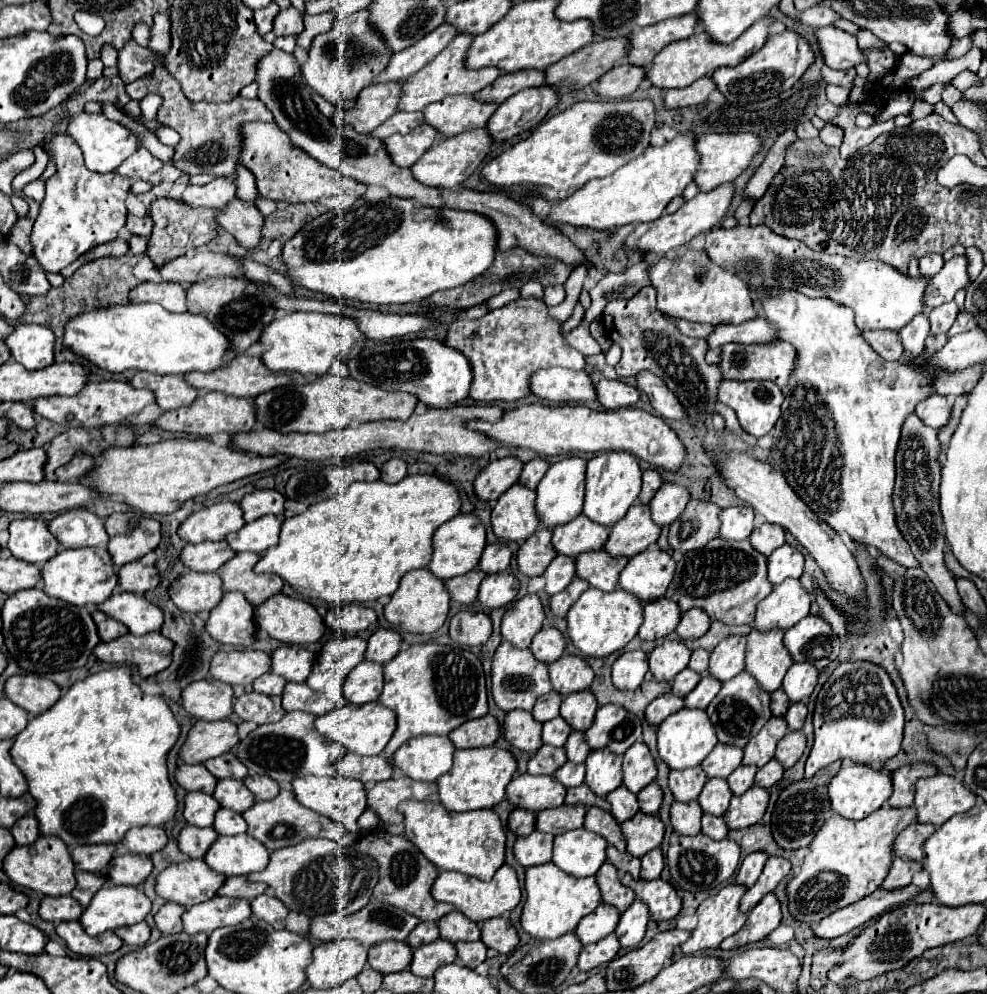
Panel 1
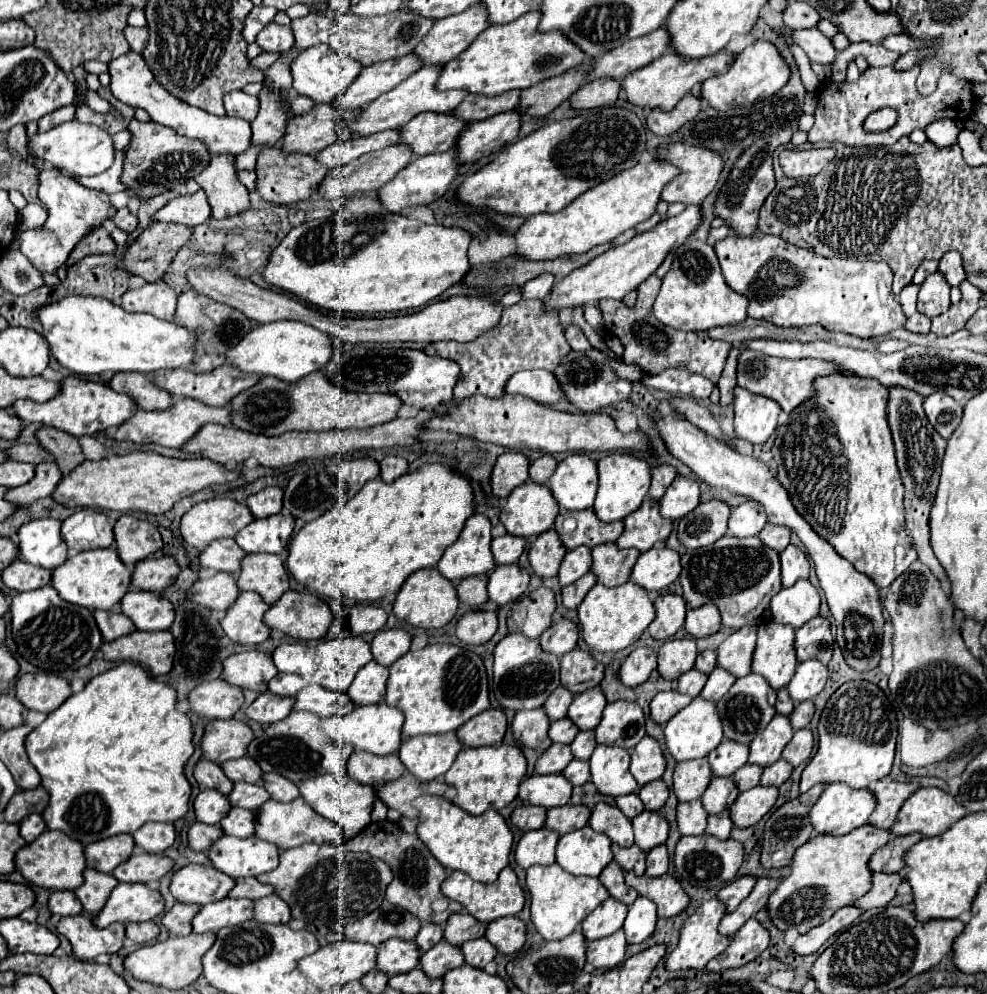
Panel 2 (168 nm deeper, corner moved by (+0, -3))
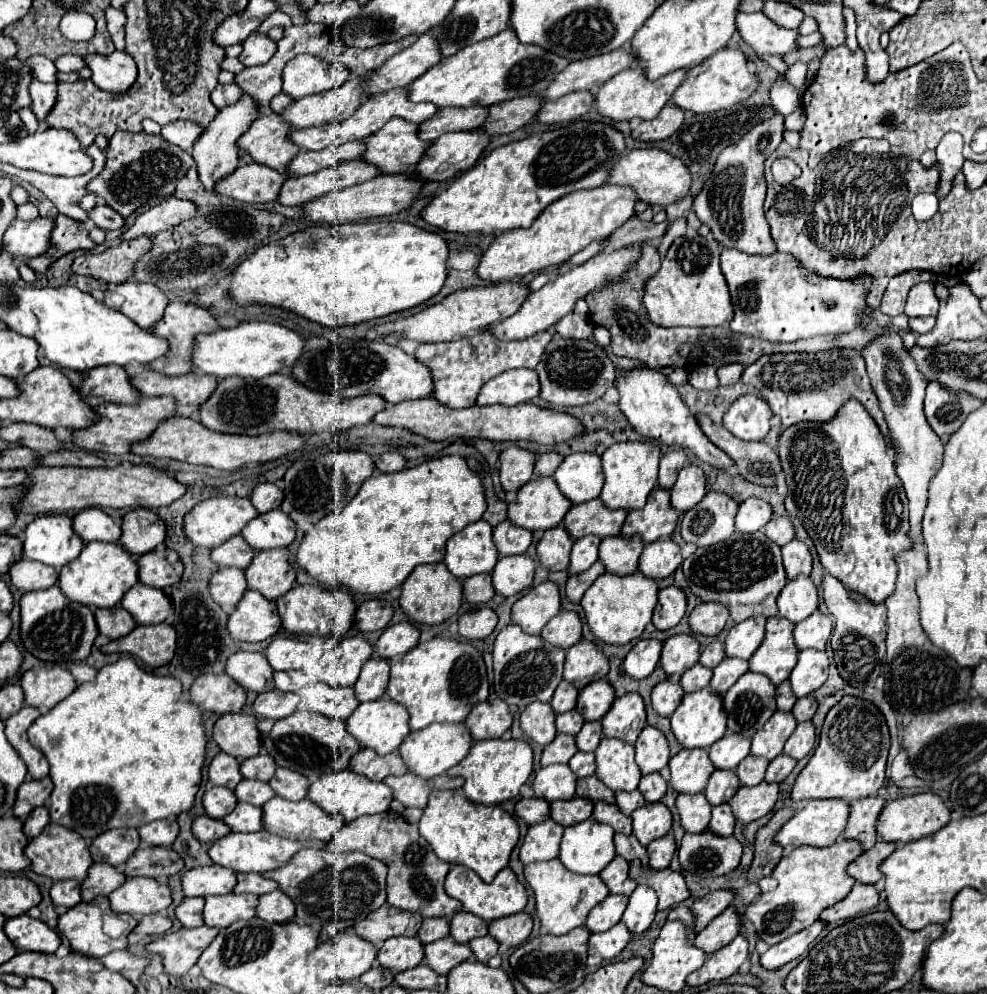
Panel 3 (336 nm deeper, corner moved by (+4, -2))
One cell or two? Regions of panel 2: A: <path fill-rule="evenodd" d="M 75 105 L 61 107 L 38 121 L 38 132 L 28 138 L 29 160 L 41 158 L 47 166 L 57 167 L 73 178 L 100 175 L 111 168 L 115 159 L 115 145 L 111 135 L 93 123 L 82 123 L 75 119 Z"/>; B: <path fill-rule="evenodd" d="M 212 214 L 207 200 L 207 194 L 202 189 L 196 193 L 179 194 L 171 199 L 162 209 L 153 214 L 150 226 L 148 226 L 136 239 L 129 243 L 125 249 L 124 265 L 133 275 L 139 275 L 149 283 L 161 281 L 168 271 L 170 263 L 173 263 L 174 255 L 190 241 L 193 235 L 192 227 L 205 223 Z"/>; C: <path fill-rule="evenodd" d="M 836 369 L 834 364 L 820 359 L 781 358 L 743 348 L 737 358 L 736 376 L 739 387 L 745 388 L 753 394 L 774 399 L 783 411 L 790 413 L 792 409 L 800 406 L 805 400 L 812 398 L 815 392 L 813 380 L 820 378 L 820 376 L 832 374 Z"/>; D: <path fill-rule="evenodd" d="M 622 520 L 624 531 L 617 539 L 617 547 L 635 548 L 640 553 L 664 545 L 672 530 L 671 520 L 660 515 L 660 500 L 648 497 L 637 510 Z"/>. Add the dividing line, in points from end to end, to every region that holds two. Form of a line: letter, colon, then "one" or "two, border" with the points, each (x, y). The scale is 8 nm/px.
A: two, border (74, 118), (57, 123), (45, 131), (38, 132)
B: two, border (153, 221), (177, 222), (191, 228)
C: one
D: one

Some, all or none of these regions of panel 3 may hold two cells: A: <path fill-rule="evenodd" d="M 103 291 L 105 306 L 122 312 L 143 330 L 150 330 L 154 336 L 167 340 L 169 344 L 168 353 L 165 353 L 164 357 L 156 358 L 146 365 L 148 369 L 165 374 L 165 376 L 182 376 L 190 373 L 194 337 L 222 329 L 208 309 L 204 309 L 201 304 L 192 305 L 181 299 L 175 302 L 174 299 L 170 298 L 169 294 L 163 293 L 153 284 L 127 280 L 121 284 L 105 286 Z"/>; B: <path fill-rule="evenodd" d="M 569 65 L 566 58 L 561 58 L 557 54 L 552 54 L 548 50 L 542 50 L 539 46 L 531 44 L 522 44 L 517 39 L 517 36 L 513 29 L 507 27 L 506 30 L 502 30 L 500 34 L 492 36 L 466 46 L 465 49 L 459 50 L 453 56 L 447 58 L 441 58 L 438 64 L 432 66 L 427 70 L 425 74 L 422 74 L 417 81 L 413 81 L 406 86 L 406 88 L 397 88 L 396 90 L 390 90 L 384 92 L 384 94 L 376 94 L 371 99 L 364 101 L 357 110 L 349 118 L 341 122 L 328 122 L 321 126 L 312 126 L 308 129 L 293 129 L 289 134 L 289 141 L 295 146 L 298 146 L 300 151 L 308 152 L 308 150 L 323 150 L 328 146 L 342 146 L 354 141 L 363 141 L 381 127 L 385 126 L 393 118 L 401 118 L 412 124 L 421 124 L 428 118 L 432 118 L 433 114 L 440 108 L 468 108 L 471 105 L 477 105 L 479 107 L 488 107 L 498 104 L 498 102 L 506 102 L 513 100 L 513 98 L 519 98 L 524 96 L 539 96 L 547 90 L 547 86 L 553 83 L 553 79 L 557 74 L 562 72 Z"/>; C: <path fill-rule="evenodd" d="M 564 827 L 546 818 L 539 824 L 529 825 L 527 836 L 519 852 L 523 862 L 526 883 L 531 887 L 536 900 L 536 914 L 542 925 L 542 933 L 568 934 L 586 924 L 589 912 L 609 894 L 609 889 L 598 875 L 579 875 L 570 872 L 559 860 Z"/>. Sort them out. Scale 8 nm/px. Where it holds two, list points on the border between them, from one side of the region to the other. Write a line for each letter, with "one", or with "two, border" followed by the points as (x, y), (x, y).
A: two, border (171, 299), (166, 305), (162, 316), (150, 329)
B: two, border (406, 88), (406, 95), (412, 101), (428, 101), (437, 109)
C: two, border (557, 858), (531, 861), (525, 865)

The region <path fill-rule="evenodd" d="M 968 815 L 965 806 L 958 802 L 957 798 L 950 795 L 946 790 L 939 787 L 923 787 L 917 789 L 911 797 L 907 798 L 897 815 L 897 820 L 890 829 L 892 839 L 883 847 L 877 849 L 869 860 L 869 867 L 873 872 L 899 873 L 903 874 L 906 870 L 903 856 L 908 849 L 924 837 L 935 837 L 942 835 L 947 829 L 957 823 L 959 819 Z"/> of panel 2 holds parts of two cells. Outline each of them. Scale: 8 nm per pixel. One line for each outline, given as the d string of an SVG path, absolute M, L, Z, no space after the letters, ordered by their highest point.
M923 787L917 789L911 797L907 798L897 815L897 820L890 829L892 836L909 835L913 833L924 837L942 835L947 829L957 823L959 819L968 815L965 806L957 798L939 787Z
M913 833L902 836L892 836L889 842L877 849L869 860L869 867L873 872L899 873L903 874L906 870L903 856L908 849L915 843L924 839L924 836Z

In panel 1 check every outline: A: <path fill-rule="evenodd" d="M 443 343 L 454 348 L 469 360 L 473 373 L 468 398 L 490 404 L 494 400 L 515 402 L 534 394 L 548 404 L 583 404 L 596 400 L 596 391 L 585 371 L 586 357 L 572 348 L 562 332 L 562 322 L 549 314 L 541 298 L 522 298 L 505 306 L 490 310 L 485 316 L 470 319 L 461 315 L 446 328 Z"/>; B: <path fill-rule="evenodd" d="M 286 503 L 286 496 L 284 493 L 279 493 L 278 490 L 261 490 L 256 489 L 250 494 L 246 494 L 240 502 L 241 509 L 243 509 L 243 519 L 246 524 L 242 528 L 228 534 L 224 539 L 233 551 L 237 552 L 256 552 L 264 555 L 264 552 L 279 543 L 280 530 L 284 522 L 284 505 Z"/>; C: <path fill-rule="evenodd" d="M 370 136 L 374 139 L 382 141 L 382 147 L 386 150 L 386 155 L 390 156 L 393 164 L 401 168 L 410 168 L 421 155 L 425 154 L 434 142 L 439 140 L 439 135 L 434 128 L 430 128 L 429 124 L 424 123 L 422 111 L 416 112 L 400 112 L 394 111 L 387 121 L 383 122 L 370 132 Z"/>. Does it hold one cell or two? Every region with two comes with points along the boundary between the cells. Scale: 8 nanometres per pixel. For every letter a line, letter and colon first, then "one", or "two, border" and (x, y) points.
A: two, border (584, 369), (572, 369), (562, 366), (541, 367), (528, 379), (528, 388), (531, 393)
B: two, border (282, 517), (266, 514), (246, 523)
C: two, border (423, 123), (418, 124), (407, 133), (393, 133), (381, 140)

